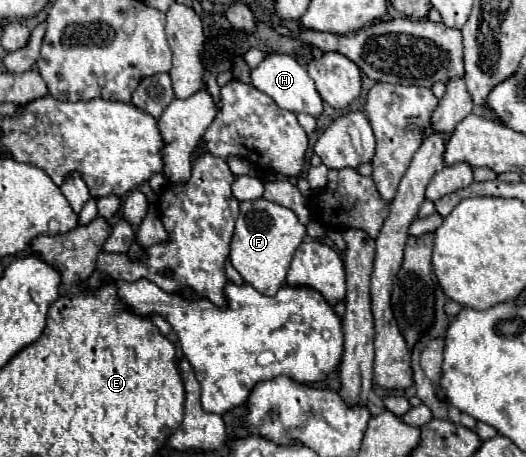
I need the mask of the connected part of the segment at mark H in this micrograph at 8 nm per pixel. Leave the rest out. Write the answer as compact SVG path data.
M266 54L264 60L250 70L250 78L252 84L262 90L264 94L268 94L280 108L290 110L290 112L306 112L312 116L318 116L322 112L322 98L312 82L312 78L308 76L306 68L302 64L298 64L292 56L286 54Z

